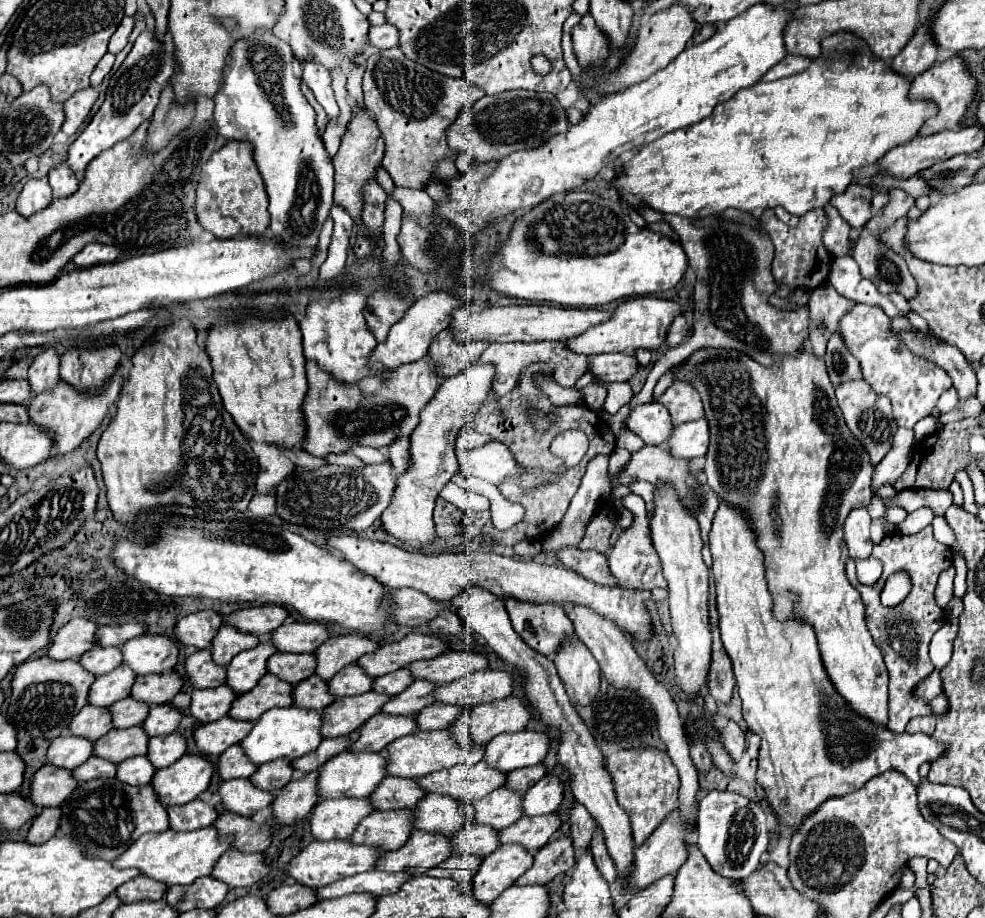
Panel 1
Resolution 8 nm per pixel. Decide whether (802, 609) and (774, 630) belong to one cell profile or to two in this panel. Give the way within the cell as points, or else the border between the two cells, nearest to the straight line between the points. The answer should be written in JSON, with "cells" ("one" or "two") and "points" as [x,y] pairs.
{"cells":"two","points":[[765,569],[766,584],[773,598],[772,612],[775,619],[789,622],[792,618],[797,618],[803,623],[812,625],[822,663]]}

